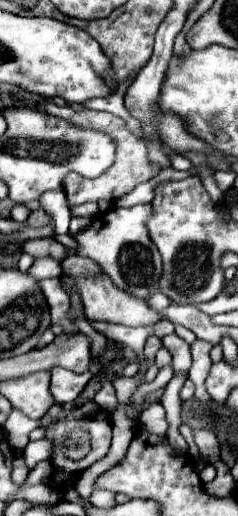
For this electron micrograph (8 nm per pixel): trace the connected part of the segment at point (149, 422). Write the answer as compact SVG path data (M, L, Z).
M156 402L156 404L150 404L146 410L142 410L140 424L144 428L150 428L150 430L158 432L160 436L164 436L168 430L168 422L166 422L166 412L164 412L162 404Z

